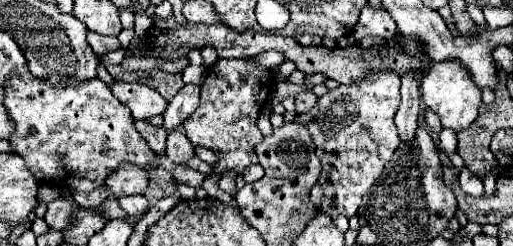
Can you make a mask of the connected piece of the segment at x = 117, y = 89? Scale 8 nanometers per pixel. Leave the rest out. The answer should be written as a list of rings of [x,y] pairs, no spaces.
[[[113,80],[111,92],[115,98],[121,100],[121,104],[131,108],[135,120],[147,120],[151,116],[163,114],[167,108],[167,102],[161,94],[157,94],[153,88],[139,82]]]

